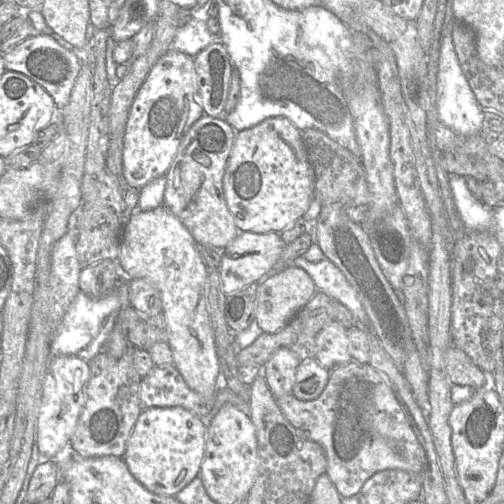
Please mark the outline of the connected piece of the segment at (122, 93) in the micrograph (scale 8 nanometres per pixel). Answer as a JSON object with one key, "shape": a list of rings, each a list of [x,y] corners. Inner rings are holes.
{"shape":[[[145,53],[132,60],[128,74],[112,86],[110,134],[124,134],[131,105],[152,66]]]}

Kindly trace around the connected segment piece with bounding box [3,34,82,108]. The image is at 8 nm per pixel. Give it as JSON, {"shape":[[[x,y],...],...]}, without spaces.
{"shape":[[[52,35],[31,36],[4,53],[3,57],[6,70],[22,73],[37,82],[51,95],[57,108],[68,105],[82,62],[72,50],[60,45]]]}

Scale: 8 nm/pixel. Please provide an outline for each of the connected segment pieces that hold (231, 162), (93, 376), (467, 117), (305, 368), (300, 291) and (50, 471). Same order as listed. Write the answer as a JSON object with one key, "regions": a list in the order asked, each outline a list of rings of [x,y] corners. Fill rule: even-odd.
{"regions":[[[[285,117],[268,118],[252,128],[238,131],[223,177],[223,188],[239,232],[282,233],[304,217],[316,195],[314,170],[307,157],[301,131]]],[[[128,345],[125,353],[120,358],[115,358],[104,347],[103,350],[88,361],[90,378],[86,386],[86,402],[70,439],[72,448],[82,457],[124,456],[128,438],[142,411],[140,402],[140,384],[142,377],[134,365],[133,352],[135,348],[138,347]]],[[[453,22],[443,25],[437,72],[436,109],[439,121],[460,136],[480,133],[483,110],[460,67],[452,40]]],[[[315,358],[302,361],[296,372],[293,395],[303,401],[318,398],[324,391],[329,376],[330,371]]],[[[289,266],[258,286],[256,321],[265,333],[276,333],[284,328],[316,293],[310,275],[298,266]]],[[[54,460],[39,463],[32,474],[25,501],[38,503],[49,499],[58,481],[59,470]]]]}

